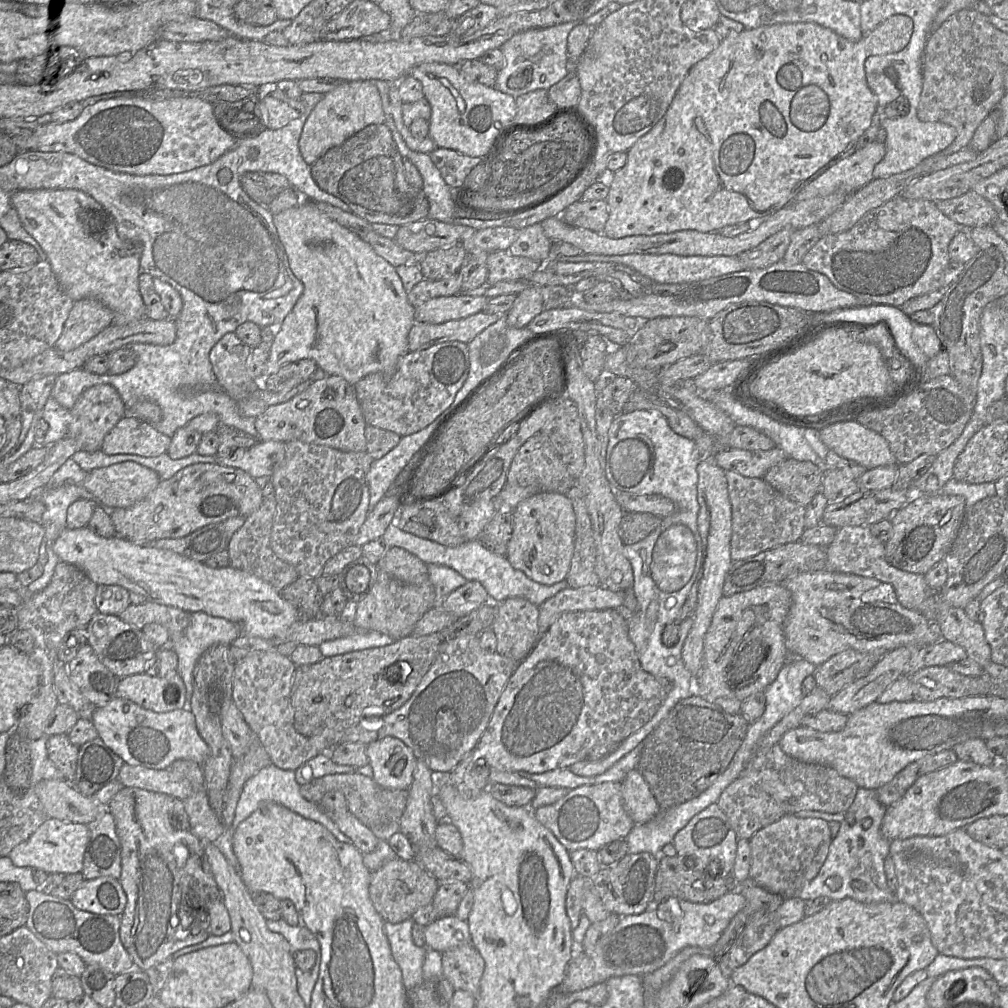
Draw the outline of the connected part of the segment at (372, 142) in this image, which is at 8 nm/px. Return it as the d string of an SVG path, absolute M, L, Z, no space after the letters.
M385 123L368 125L341 145L329 149L311 165L311 175L322 190L344 201L351 213L369 223L402 226L428 218L428 199L422 189L414 188L407 182L403 158L397 150L391 130Z

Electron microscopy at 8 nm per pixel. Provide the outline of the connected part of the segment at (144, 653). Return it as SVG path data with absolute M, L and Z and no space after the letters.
M97 612L86 627L88 644L94 650L99 661L106 666L118 679L134 674L145 673L147 665L152 661L157 651L161 648L156 648L144 636L142 630L127 624L118 616L105 615Z

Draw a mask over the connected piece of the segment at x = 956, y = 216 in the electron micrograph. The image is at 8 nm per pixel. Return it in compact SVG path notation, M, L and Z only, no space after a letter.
M972 190L959 197L935 203L945 216L957 222L963 229L992 227L997 219L997 213L992 204Z

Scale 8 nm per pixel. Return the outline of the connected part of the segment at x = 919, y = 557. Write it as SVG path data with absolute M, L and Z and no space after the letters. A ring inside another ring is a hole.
M914 494L908 503L891 516L892 535L885 544L885 560L900 570L925 575L949 551L959 531L964 512L965 499L962 496Z

